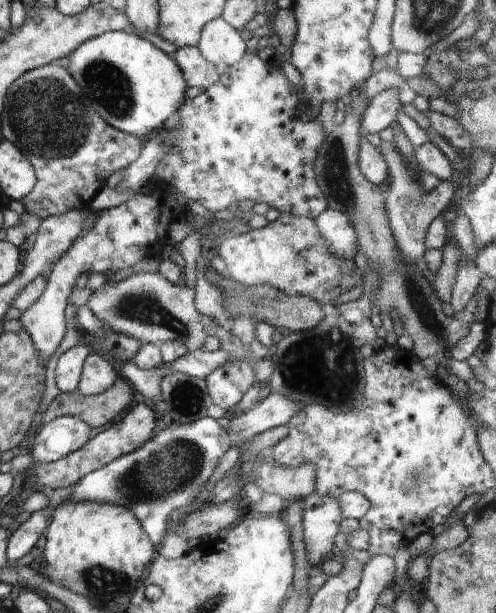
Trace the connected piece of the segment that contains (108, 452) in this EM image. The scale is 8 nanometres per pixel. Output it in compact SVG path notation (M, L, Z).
M140 399L137 405L132 407L120 421L112 422L108 429L89 439L80 449L58 461L37 464L30 470L30 473L34 475L36 482L44 487L50 487L53 490L58 487L70 487L90 472L108 465L120 456L132 453L146 443L154 435L154 421L158 416L152 404Z

